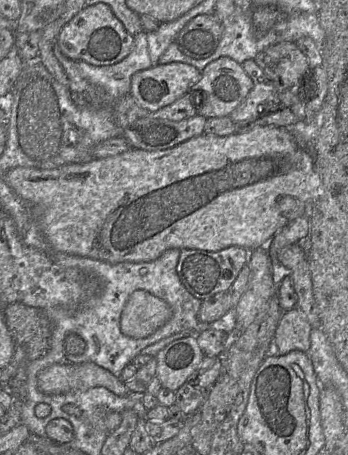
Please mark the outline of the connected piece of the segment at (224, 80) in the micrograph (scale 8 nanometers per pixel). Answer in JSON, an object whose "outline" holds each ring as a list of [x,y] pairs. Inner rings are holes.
{"outline":[[[229,57],[218,58],[209,63],[201,72],[199,82],[190,93],[190,98],[197,107],[197,114],[204,118],[229,116],[247,97],[253,83],[241,64]]]}

